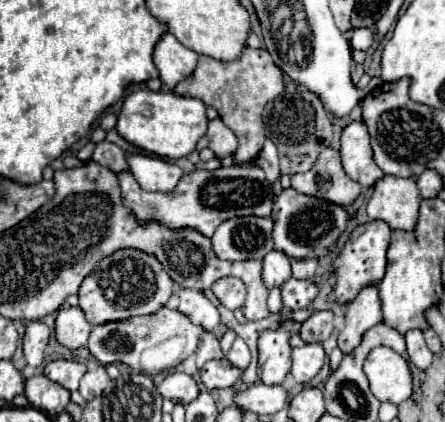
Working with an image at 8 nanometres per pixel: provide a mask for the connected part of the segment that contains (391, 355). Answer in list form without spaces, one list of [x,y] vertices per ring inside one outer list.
[[[376,347],[364,361],[364,373],[370,381],[370,391],[380,401],[402,403],[412,395],[412,375],[402,355],[390,347]]]

